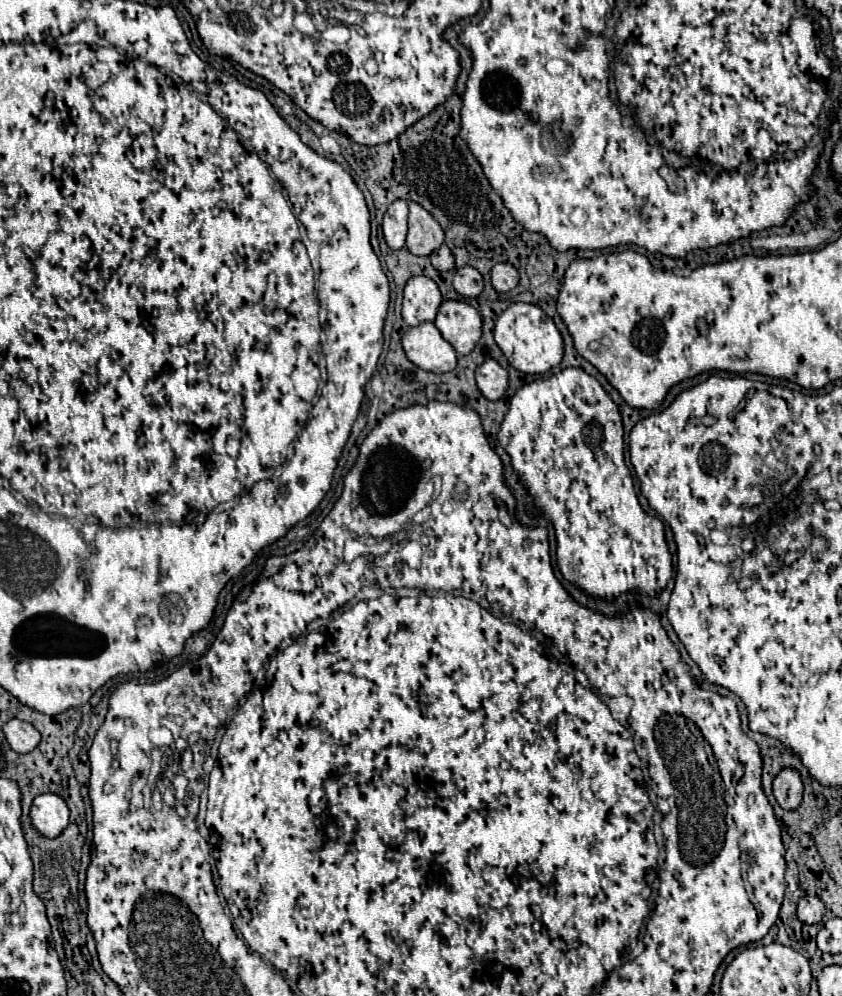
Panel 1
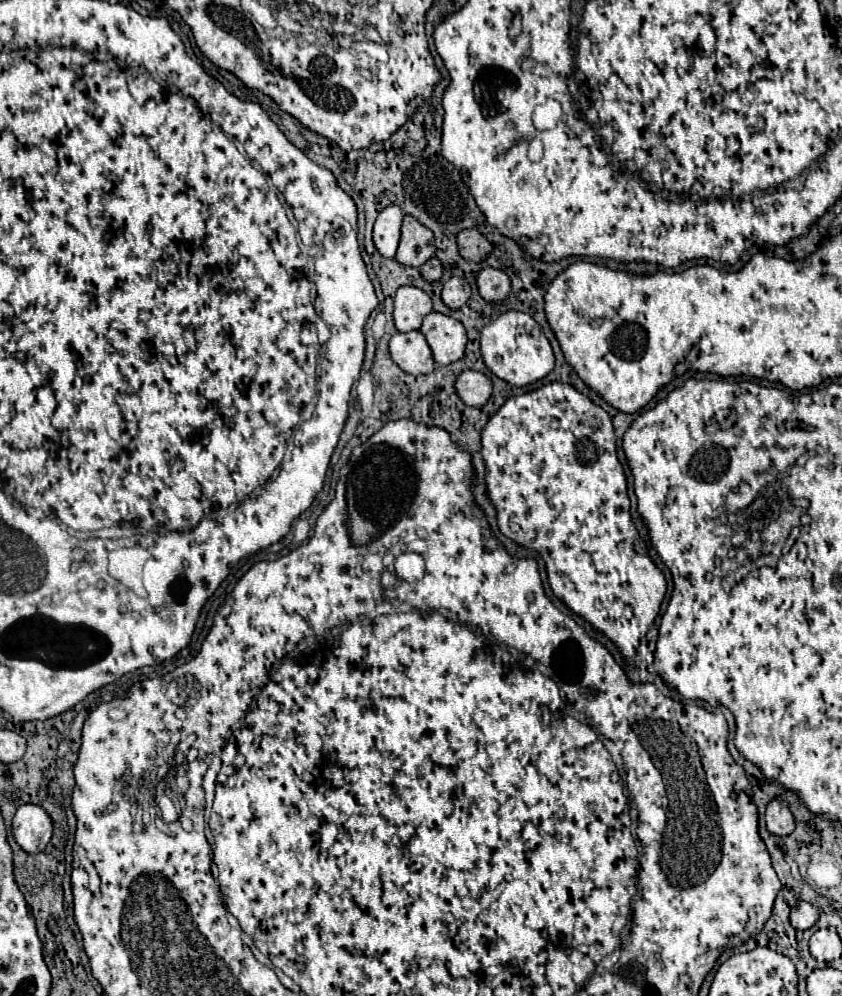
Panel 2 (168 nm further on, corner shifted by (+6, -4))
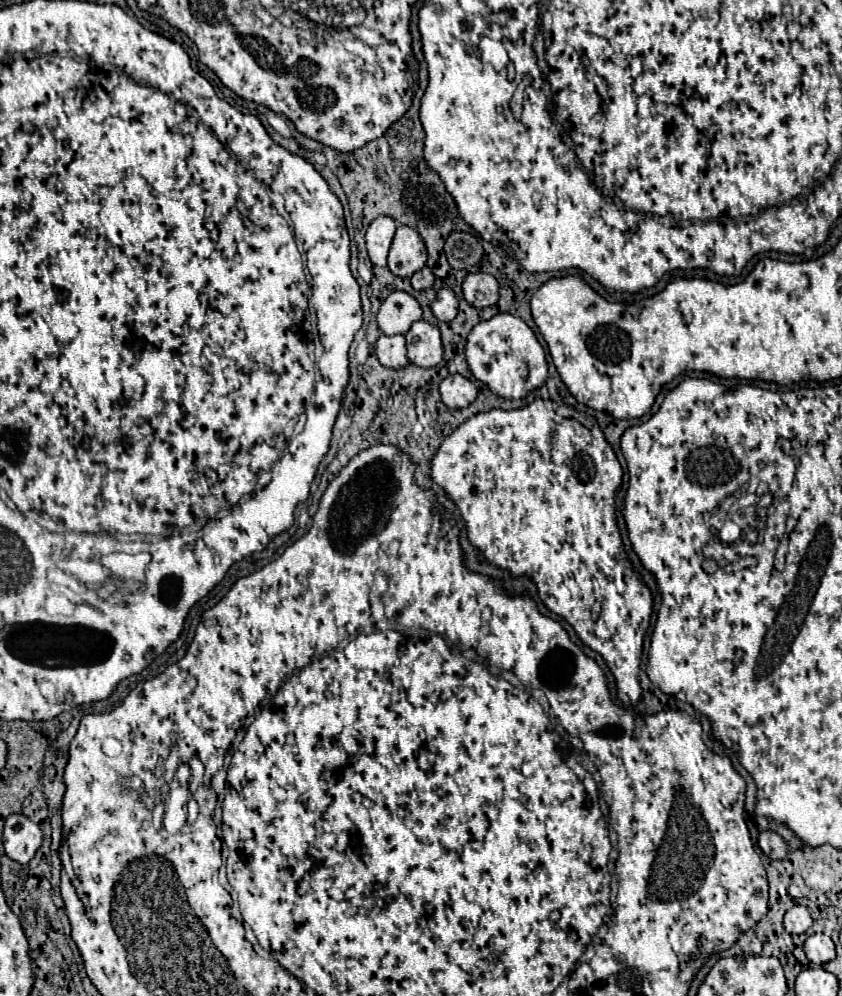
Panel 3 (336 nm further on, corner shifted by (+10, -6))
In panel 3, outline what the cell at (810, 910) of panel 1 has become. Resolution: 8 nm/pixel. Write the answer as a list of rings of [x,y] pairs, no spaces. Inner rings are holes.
[[[792,906],[784,914],[784,928],[790,934],[804,934],[812,926],[812,916],[806,906]]]

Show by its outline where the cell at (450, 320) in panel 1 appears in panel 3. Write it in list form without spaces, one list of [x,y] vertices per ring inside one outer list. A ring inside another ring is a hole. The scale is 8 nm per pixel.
[[[418,320],[406,334],[408,342],[408,360],[412,364],[420,364],[422,368],[434,368],[444,358],[442,334],[438,326],[428,324],[426,320]]]

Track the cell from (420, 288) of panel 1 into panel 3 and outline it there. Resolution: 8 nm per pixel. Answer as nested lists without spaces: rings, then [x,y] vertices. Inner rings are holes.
[[[392,292],[380,306],[378,326],[386,336],[406,334],[410,326],[422,318],[420,302],[408,292]]]

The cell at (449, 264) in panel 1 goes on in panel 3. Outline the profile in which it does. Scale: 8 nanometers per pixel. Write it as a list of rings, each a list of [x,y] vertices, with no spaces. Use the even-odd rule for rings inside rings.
[[[424,266],[410,278],[410,282],[412,282],[414,290],[428,290],[434,284],[434,274],[432,274],[432,270],[428,270],[428,266]]]

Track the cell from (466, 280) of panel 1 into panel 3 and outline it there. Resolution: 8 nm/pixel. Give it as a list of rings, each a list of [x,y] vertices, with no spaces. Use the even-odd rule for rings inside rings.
[[[440,288],[436,292],[436,298],[432,302],[432,312],[438,320],[442,322],[450,322],[456,318],[458,314],[458,298],[454,294],[454,290],[448,290],[448,288]]]

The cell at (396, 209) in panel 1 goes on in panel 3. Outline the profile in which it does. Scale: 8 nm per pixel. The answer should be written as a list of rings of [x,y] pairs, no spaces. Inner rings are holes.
[[[378,216],[366,230],[366,248],[374,264],[386,266],[388,250],[396,232],[396,222],[390,216]]]

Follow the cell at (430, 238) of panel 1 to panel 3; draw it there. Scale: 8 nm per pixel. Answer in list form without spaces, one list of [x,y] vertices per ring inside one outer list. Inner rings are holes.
[[[398,226],[388,254],[388,268],[402,278],[410,278],[414,272],[426,266],[426,246],[414,228]]]

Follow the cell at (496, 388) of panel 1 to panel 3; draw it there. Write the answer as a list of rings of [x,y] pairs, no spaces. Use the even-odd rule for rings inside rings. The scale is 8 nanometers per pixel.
[[[452,374],[442,380],[440,396],[448,408],[466,408],[476,400],[478,388],[462,374]]]

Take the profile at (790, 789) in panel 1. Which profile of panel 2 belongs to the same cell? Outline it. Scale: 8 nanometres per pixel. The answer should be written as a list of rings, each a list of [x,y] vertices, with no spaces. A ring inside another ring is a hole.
[[[780,798],[772,800],[766,808],[766,828],[774,836],[788,836],[794,832],[794,816]]]

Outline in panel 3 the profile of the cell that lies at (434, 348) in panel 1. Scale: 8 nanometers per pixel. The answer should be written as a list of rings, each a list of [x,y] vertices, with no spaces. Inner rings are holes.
[[[382,334],[374,346],[374,352],[380,360],[382,366],[392,368],[392,370],[402,370],[408,366],[408,356],[406,356],[406,338],[402,334],[398,336],[386,336]]]

